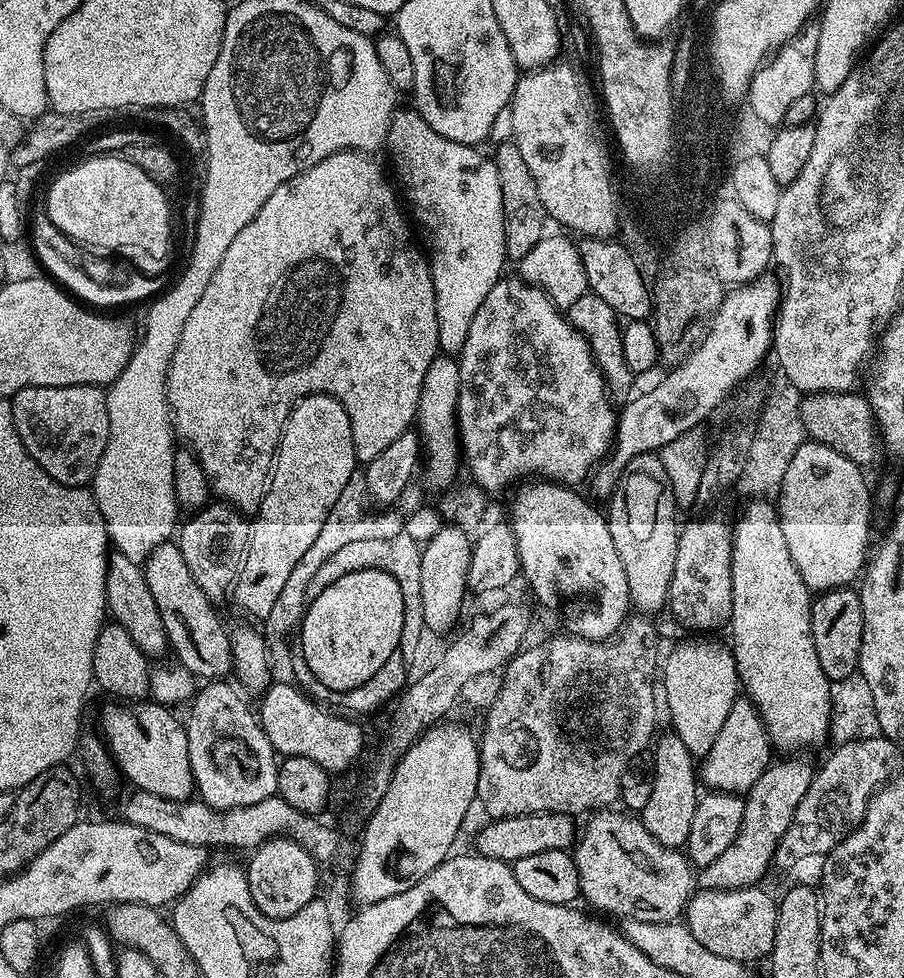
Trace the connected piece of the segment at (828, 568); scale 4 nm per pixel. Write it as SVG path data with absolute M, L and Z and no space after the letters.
M809 439L805 442L796 454L790 466L786 469L786 476L782 480L781 492L778 497L778 511L780 513L780 525L782 526L782 534L786 538L786 547L790 549L790 558L794 558L794 566L798 566L798 574L802 574L802 582L813 593L819 594L828 592L832 588L846 588L853 583L852 579L859 577L866 567L866 557L870 552L870 544L868 548L868 523L872 520L872 504L874 505L874 496L868 492L868 484L864 481L861 465L850 462L850 458L846 458L842 454L838 454L838 450L830 450L830 446L820 444L818 441Z

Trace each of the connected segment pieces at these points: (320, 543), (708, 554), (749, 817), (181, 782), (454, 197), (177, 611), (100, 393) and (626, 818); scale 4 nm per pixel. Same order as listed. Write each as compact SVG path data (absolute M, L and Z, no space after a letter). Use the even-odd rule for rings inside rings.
M336 520L336 524L328 524L328 528L322 528L321 533L315 538L314 546L310 546L305 554L302 554L301 561L294 566L293 572L289 575L288 581L282 586L277 601L274 602L270 614L262 621L262 635L268 650L269 675L275 683L293 683L293 653L288 646L288 636L299 627L308 605L308 588L318 572L319 566L326 562L331 555L342 550L344 546L344 524Z
M702 518L679 531L674 576L668 588L668 610L688 630L716 630L731 621L733 612L732 528L716 518Z
M780 758L768 765L768 769L754 782L754 786L744 796L744 817L742 826L738 830L738 838L714 862L710 862L705 868L699 869L698 884L705 888L746 888L761 883L760 879L768 872L768 867L773 867L776 859L776 848L780 845L780 839L786 834L790 822L794 818L794 810L798 810L798 802L806 794L814 775L814 764L804 758Z
M108 702L105 716L100 720L99 731L108 745L112 759L116 761L119 773L129 780L133 789L150 794L158 794L167 800L187 800L193 795L192 771L190 770L190 750L188 749L187 727L175 716L171 707L155 702Z
M408 106L408 108L396 110L392 115L392 121L389 122L389 130L386 141L386 151L388 156L392 159L392 168L396 171L395 179L400 179L399 187L402 189L403 199L408 199L407 207L410 209L410 216L413 221L416 220L422 227L428 231L428 244L432 247L430 251L431 276L434 282L435 290L435 314L438 316L438 332L440 349L445 355L456 356L459 355L462 346L465 344L467 331L470 330L470 322L473 321L474 314L477 313L478 307L482 306L486 295L489 294L493 286L503 277L504 264L506 265L506 257L508 251L506 250L506 234L504 233L504 211L502 210L502 182L498 182L498 166L495 159L491 155L488 156L479 147L471 144L463 144L462 142L454 142L442 138L442 134L438 134L438 130L434 130L434 126L430 126L430 122L426 122L426 118L422 118L420 113L416 111L415 107Z
M169 542L158 546L148 555L143 565L146 586L150 586L150 594L154 594L154 602L158 605L158 614L162 614L162 626L166 626L168 647L174 653L175 659L187 672L204 682L211 682L227 677L233 671L232 642L229 629L224 629L220 616L216 613L217 605L194 582L194 574L190 574L190 566L186 566L186 558L182 558L179 543Z
M87 384L86 386L58 386L57 388L23 388L11 396L10 403L12 405L14 426L26 446L26 450L35 458L38 466L42 466L42 470L46 470L46 474L50 474L50 478L54 478L60 484L65 484L71 488L87 485L96 472L98 462L102 458L102 450L106 450L106 438L110 434L110 414L108 413L108 397L105 389L94 384Z
M616 810L597 811L585 828L583 825L574 845L572 857L578 866L580 896L588 899L597 913L609 912L624 920L679 921L694 895L694 868L687 855L662 846L646 830L643 819L612 811Z

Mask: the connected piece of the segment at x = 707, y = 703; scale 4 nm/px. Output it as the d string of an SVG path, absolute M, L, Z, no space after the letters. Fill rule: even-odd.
M720 640L677 643L669 660L662 665L662 683L670 700L671 731L682 738L693 758L710 754L710 748L718 739L718 730L722 730L722 722L726 722L726 714L730 714L730 706L734 706L741 691L731 647Z

